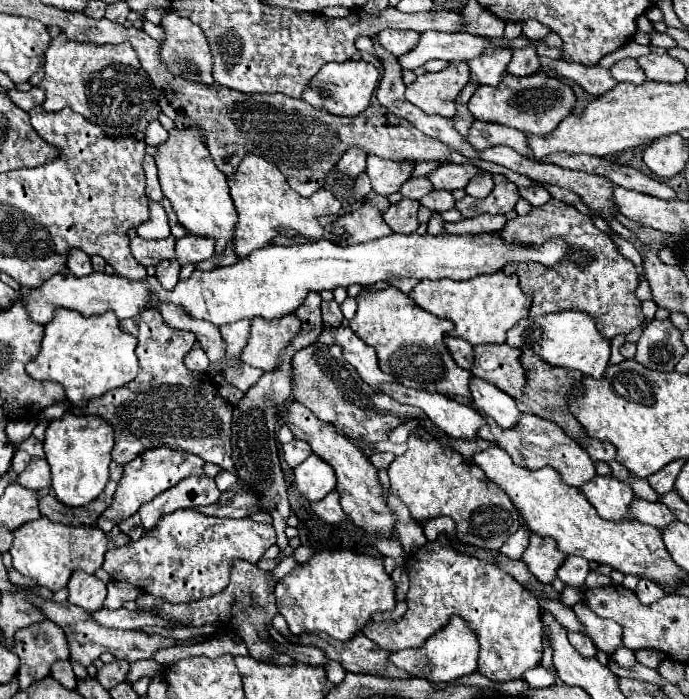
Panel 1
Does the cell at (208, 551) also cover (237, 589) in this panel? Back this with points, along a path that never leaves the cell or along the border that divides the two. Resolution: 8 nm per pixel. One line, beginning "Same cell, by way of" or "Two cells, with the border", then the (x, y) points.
Two cells, with the border (165, 602), (189, 604), (190, 602), (210, 598), (210, 596), (219, 594), (228, 587), (234, 562), (245, 560), (246, 562), (256, 564)

